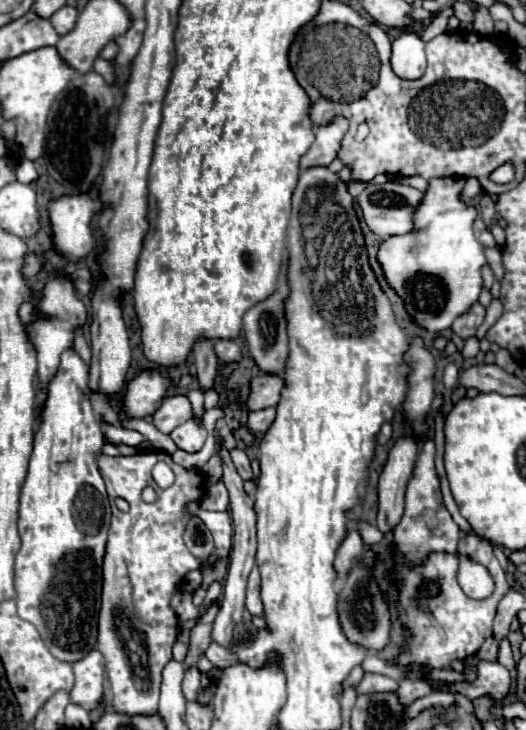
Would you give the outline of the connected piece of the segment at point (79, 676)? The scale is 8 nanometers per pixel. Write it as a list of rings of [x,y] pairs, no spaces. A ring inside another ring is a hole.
[[[90,651],[82,661],[74,663],[76,685],[70,691],[70,703],[92,711],[104,699],[104,657],[100,651]]]

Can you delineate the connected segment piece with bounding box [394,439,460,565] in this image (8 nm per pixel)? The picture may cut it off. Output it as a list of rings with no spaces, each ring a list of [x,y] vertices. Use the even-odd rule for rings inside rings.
[[[424,441],[416,459],[416,467],[414,467],[414,475],[408,483],[408,491],[406,491],[406,511],[402,521],[398,523],[398,527],[394,529],[394,541],[400,549],[400,553],[404,555],[408,565],[420,565],[426,561],[426,557],[430,553],[436,551],[456,551],[458,539],[460,539],[460,529],[458,525],[452,521],[448,509],[442,503],[442,493],[440,493],[440,481],[436,475],[436,467],[434,467],[434,455],[436,455],[436,447],[434,441]]]

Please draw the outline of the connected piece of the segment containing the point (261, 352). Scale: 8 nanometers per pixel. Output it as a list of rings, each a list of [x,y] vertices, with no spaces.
[[[282,271],[278,291],[272,293],[272,297],[264,299],[262,303],[254,305],[244,313],[244,335],[250,347],[250,353],[258,365],[260,371],[264,373],[284,373],[284,363],[288,357],[288,335],[286,335],[286,319],[284,319],[284,301],[288,295],[288,285],[286,285],[286,275]]]

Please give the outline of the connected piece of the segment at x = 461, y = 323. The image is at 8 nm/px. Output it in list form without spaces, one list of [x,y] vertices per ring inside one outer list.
[[[476,301],[476,303],[468,309],[468,313],[464,313],[462,317],[458,317],[458,319],[454,321],[452,331],[454,331],[456,335],[468,339],[468,337],[472,337],[472,335],[476,333],[476,329],[482,325],[484,315],[486,315],[486,309]]]

